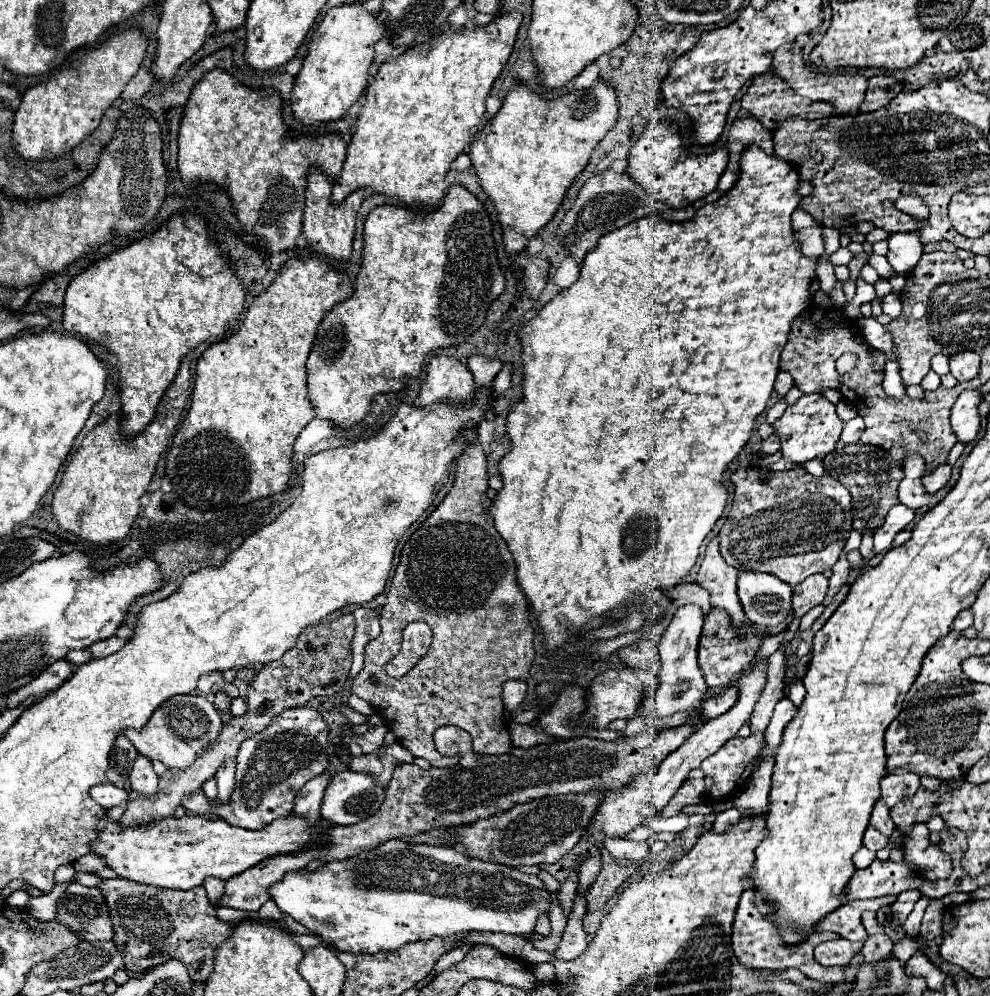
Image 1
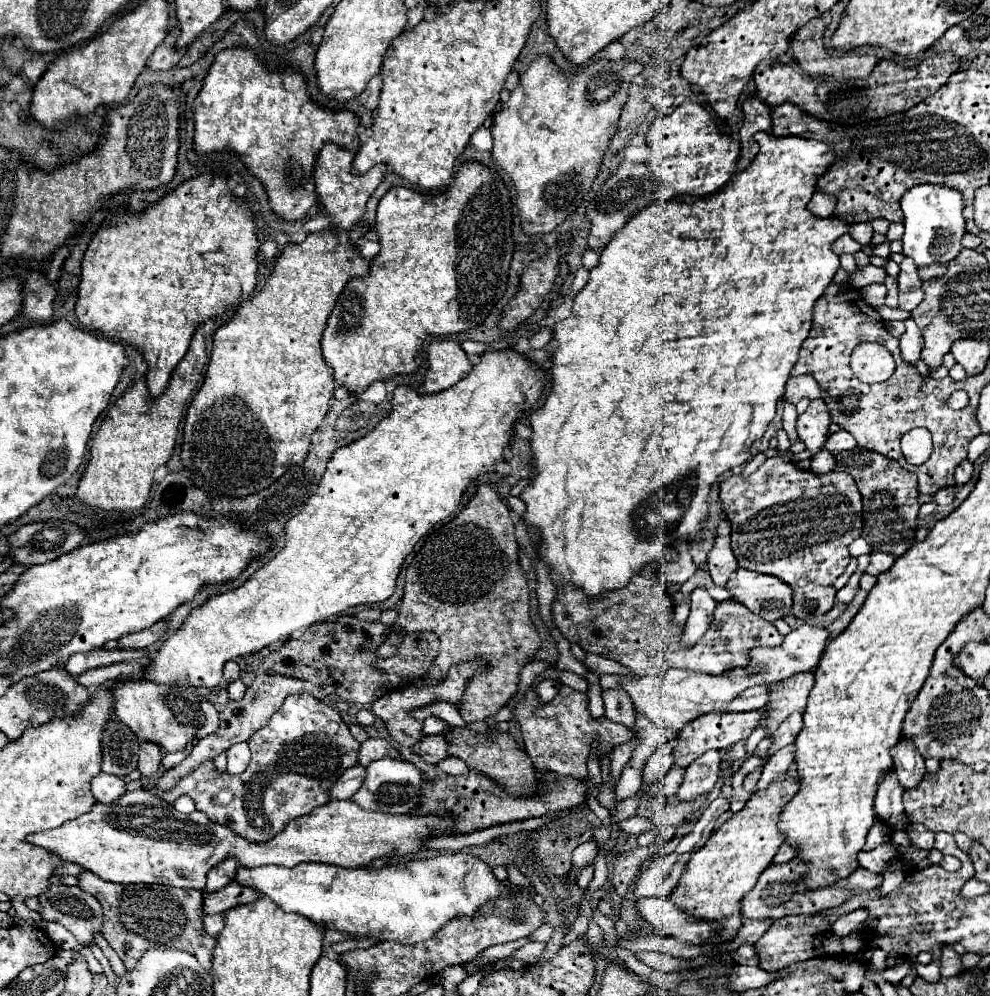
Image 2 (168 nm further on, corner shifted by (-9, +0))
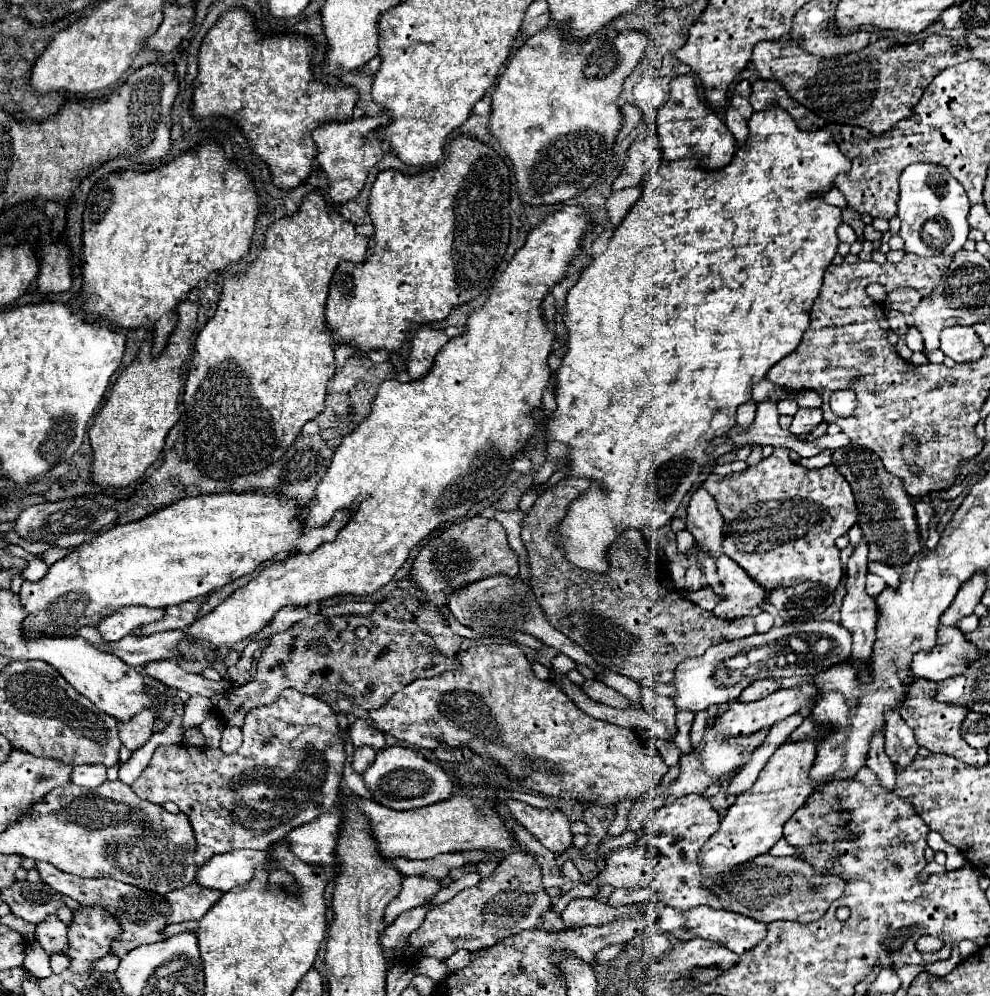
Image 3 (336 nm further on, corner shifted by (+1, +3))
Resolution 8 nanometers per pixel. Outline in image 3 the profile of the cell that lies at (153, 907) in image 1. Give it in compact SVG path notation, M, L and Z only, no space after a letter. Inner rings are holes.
M37 863L37 871L39 871L43 883L53 887L55 891L79 901L83 907L105 907L105 911L111 913L119 921L121 931L111 943L111 953L113 955L123 957L133 947L167 939L163 935L163 929L167 927L171 907L169 907L169 903L163 895L159 895L155 891L145 891L145 889L139 889L139 887L133 887L133 885L127 885L127 883L121 883L121 881L115 881L115 879L109 879L109 877L83 879L83 877L77 877L77 875L63 873L49 863Z

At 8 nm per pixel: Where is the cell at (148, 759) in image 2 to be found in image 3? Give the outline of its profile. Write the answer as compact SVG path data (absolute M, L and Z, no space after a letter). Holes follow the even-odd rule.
M141 711L139 715L135 715L135 719L131 719L131 723L119 723L119 737L129 751L137 751L151 739L153 725L155 715Z

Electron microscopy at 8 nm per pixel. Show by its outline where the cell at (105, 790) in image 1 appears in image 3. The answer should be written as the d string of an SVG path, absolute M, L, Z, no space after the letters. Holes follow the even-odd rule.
M77 765L73 771L73 783L79 787L95 789L107 781L107 769L103 765Z

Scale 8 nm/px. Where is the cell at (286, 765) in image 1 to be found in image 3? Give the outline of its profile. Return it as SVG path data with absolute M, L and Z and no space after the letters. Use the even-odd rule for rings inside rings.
M285 689L281 697L265 707L247 713L243 723L243 745L235 755L223 755L221 749L209 747L157 747L147 769L131 785L133 793L151 803L163 805L173 801L189 817L195 839L195 863L201 867L213 855L235 849L265 851L269 843L279 841L297 825L309 823L321 813L331 811L341 797L339 785L345 767L345 745L337 721L337 713L321 699L303 695L295 689Z

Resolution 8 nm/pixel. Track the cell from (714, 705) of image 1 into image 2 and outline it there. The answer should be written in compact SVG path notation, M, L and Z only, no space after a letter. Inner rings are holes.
M765 684L763 686L747 688L733 702L729 702L725 712L747 712L747 710L765 708L765 704L769 702L769 694L771 694L771 688L765 686Z

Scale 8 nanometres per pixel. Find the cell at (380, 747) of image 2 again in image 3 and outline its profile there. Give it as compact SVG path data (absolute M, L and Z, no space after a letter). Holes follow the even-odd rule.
M357 719L351 725L351 743L353 743L355 749L359 749L359 747L371 747L375 751L385 749L383 731L375 729L371 723L367 723L363 719Z

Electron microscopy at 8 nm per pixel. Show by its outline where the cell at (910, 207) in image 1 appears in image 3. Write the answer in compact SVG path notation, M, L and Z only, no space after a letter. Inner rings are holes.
M915 163L901 173L899 179L899 201L897 215L901 219L899 237L905 241L905 251L921 257L953 255L963 249L969 235L969 199L961 183L949 175L945 167L931 163Z

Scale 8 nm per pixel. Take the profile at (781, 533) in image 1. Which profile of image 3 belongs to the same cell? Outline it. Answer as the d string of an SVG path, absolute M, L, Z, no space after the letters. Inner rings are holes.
M777 447L773 455L741 473L731 473L725 477L711 473L703 487L713 495L717 509L725 519L723 553L743 567L747 575L751 575L761 587L771 591L781 585L789 587L803 581L821 581L829 589L835 589L841 583L843 569L835 539L853 527L857 521L857 507L849 483L843 479L843 475L839 475L835 465L809 471L799 463L793 463L785 447Z

